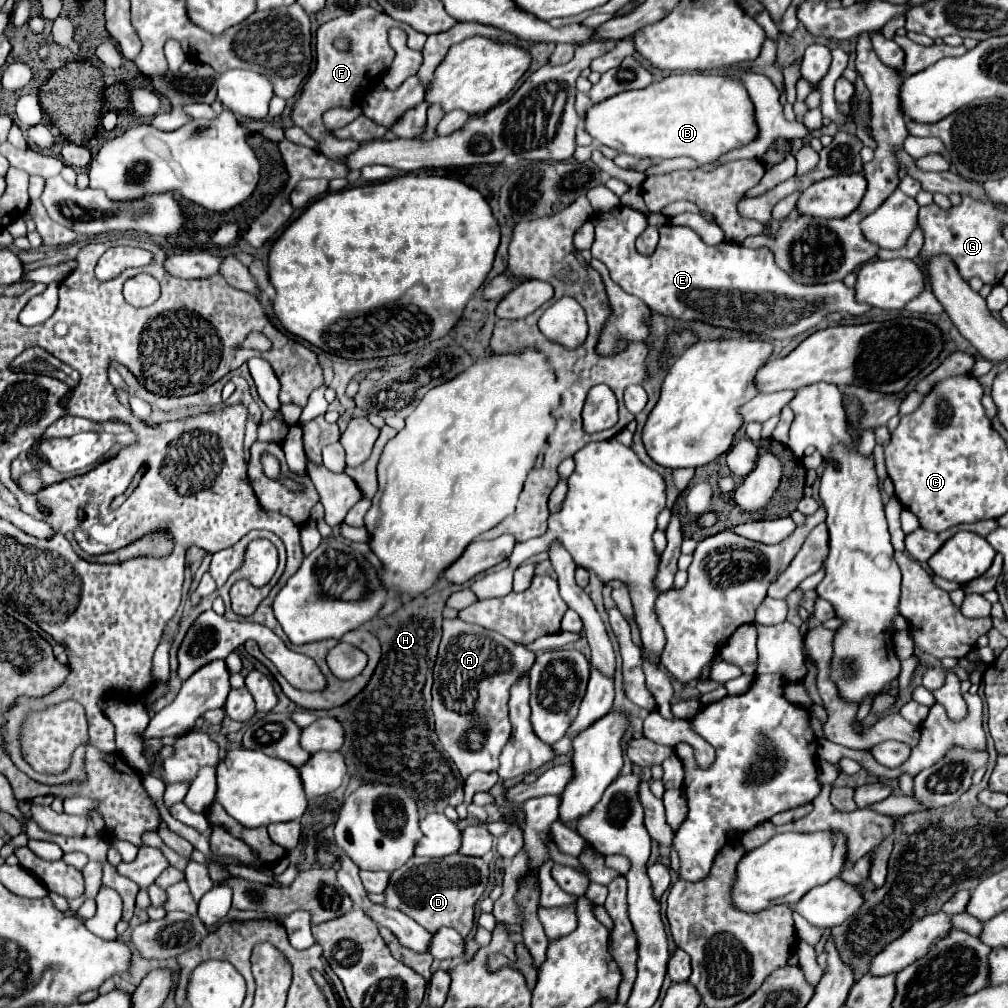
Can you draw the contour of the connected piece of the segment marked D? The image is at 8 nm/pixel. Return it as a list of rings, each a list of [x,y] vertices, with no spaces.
[[[450,854],[448,858],[410,858],[402,868],[392,872],[390,884],[386,888],[386,906],[402,910],[410,918],[414,918],[420,926],[424,926],[428,932],[436,932],[442,926],[454,928],[462,938],[468,936],[472,922],[474,922],[474,906],[482,898],[486,886],[490,880],[490,868],[482,858],[462,856],[462,854]]]

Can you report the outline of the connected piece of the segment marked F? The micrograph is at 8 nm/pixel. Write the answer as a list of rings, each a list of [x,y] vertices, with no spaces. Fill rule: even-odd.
[[[360,8],[352,14],[338,16],[330,22],[322,24],[316,30],[316,68],[308,76],[302,90],[298,92],[296,104],[292,106],[290,120],[292,120],[294,126],[300,126],[310,138],[314,138],[318,142],[318,150],[332,160],[348,156],[350,152],[358,150],[360,144],[356,140],[336,138],[324,126],[322,116],[324,116],[326,110],[332,110],[332,108],[338,108],[338,106],[360,104],[362,96],[372,92],[382,82],[382,76],[386,74],[388,66],[394,60],[394,50],[388,44],[388,28],[392,28],[392,26],[398,26],[408,34],[408,48],[422,50],[422,46],[426,42],[426,34],[412,30],[408,24],[396,22],[388,14],[378,12],[374,8]],[[336,40],[346,40],[350,44],[350,48],[348,50],[338,50],[334,46]]]

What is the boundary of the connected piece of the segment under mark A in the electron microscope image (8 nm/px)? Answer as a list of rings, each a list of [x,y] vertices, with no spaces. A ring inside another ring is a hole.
[[[458,618],[444,620],[442,642],[438,658],[434,664],[434,686],[432,686],[432,712],[436,718],[436,734],[458,766],[462,778],[470,776],[476,770],[494,772],[498,770],[498,758],[510,738],[510,718],[508,718],[508,694],[510,688],[520,680],[520,674],[528,674],[536,654],[524,646],[508,642],[504,636],[494,634],[482,626],[466,624]]]

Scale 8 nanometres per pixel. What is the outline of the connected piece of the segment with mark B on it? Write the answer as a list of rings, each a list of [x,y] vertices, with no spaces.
[[[670,74],[642,90],[624,90],[594,104],[584,116],[586,132],[604,146],[636,158],[690,156],[700,164],[746,146],[758,136],[754,106],[740,82],[712,74]]]

